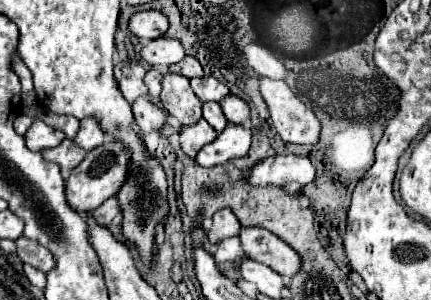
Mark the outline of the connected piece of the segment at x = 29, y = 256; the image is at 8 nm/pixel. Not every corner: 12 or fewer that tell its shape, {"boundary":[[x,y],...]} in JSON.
{"boundary":[[22,236],[16,240],[24,262],[44,274],[56,266],[54,254]]}

